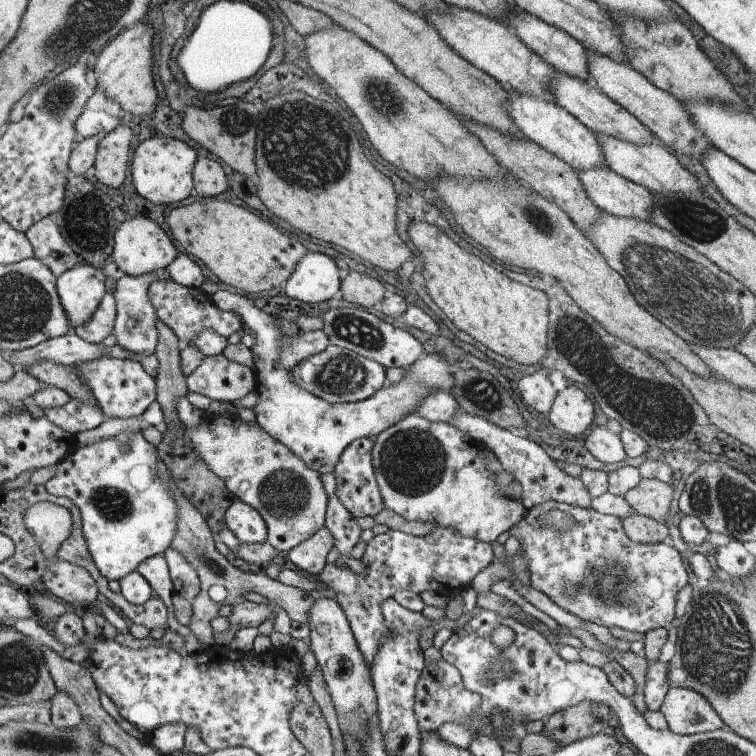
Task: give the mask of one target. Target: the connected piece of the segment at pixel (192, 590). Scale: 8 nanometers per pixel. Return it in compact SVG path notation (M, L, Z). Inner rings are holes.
M168 548L165 553L172 582L174 583L174 593L180 594L182 598L192 601L200 594L201 582L196 574L196 570L188 564L184 556L172 548Z

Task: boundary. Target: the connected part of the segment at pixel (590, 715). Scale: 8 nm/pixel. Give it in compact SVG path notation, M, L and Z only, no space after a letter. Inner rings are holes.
M585 701L546 718L542 733L564 748L586 737L603 733L610 719L608 706Z

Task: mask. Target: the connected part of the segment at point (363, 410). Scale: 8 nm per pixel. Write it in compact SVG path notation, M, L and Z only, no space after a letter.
M218 289L211 296L223 311L237 314L244 329L250 330L256 338L251 350L256 360L253 372L258 404L249 416L272 438L279 439L284 446L290 447L312 470L320 473L333 473L344 450L352 442L372 435L378 436L383 430L398 424L409 414L415 413L428 394L448 390L448 382L452 380L450 366L438 356L438 352L424 352L416 362L404 368L404 378L400 378L396 384L386 383L386 386L370 398L355 403L326 402L311 391L304 390L304 387L296 386L291 371L280 366L280 346L285 336L278 326L280 320L258 309L253 300L239 293Z

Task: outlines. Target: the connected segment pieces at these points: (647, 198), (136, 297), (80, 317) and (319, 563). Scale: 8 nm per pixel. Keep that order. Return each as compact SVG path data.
M594 168L594 170L576 171L580 182L590 197L590 200L602 211L606 211L612 216L635 218L644 222L651 222L652 210L655 209L656 202L654 194L647 187L640 183L632 182L623 175L616 174L609 168Z
M164 270L152 271L140 276L126 275L118 278L118 282L116 282L114 298L118 304L118 316L115 320L113 335L116 338L116 344L138 357L155 354L157 347L158 330L156 330L156 322L159 318L156 316L156 309L148 300L148 288L162 273L166 275Z
M80 264L58 276L60 302L71 319L72 330L92 320L92 314L102 304L106 289L104 272L100 267Z
M323 528L317 534L312 534L308 541L302 542L288 554L283 555L282 560L290 560L294 566L303 570L309 576L317 577L328 563L327 557L334 549L334 538Z

